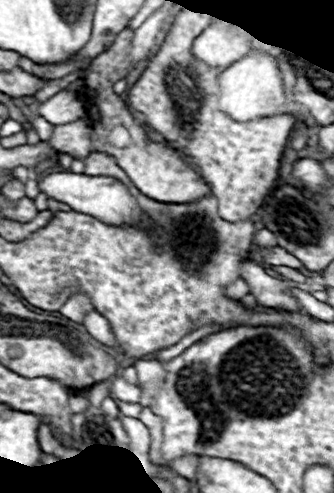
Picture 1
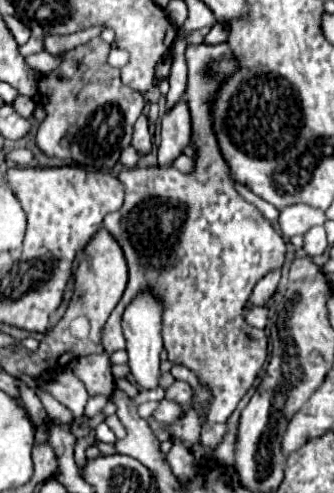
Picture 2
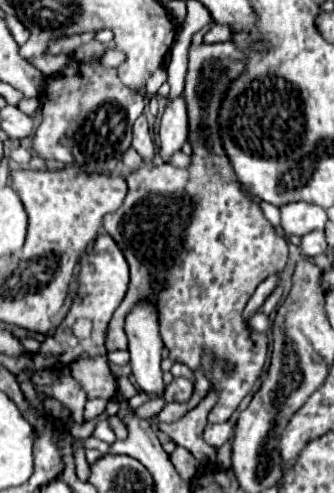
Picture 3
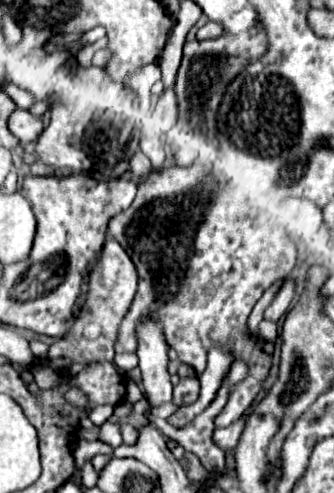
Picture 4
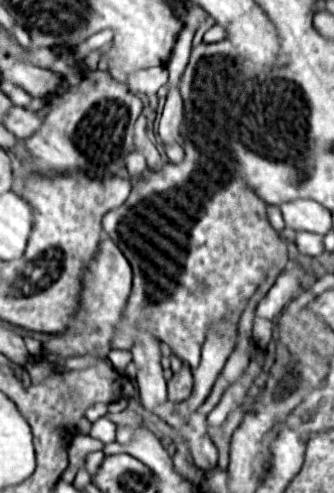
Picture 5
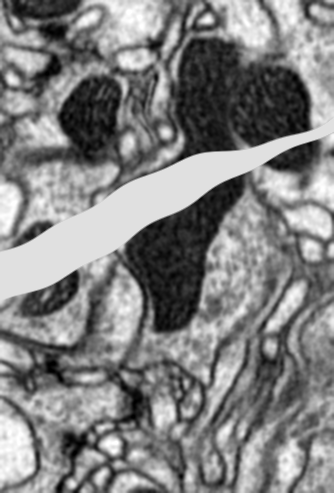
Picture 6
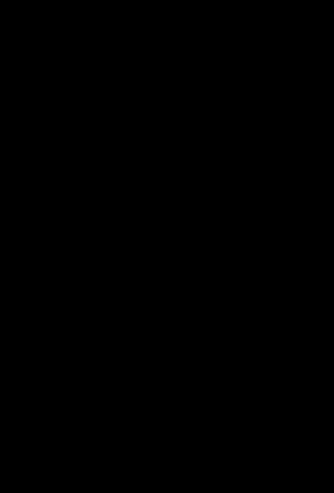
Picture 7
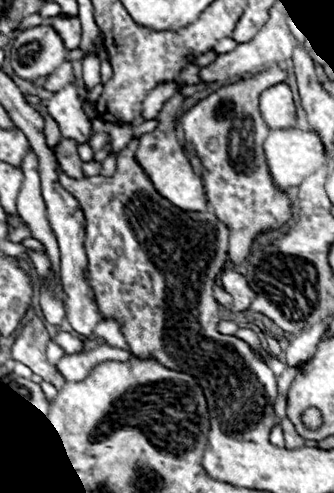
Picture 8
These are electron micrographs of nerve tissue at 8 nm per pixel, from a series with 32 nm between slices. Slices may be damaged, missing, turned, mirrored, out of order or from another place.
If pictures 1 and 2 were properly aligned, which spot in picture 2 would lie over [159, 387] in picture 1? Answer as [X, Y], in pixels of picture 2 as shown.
[303, 209]

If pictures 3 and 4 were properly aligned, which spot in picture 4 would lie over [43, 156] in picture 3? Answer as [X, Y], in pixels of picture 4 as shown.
[50, 160]

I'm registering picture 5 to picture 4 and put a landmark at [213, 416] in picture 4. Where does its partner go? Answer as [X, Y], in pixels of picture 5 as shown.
[207, 412]

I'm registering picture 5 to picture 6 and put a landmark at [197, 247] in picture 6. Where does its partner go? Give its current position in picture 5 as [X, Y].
[185, 225]

